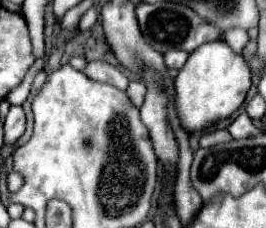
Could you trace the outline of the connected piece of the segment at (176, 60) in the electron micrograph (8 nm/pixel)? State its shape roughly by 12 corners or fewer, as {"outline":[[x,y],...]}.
{"outline":[[181,49],[163,55],[167,69],[181,69],[189,55]]}

